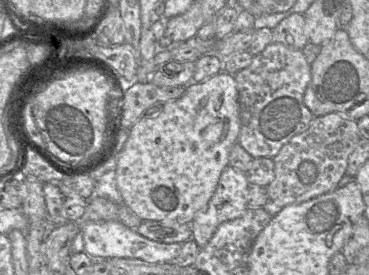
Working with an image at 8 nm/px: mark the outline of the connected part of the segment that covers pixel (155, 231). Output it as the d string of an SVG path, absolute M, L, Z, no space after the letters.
M145 220L135 229L141 236L166 244L184 243L192 238L191 225L172 220Z

